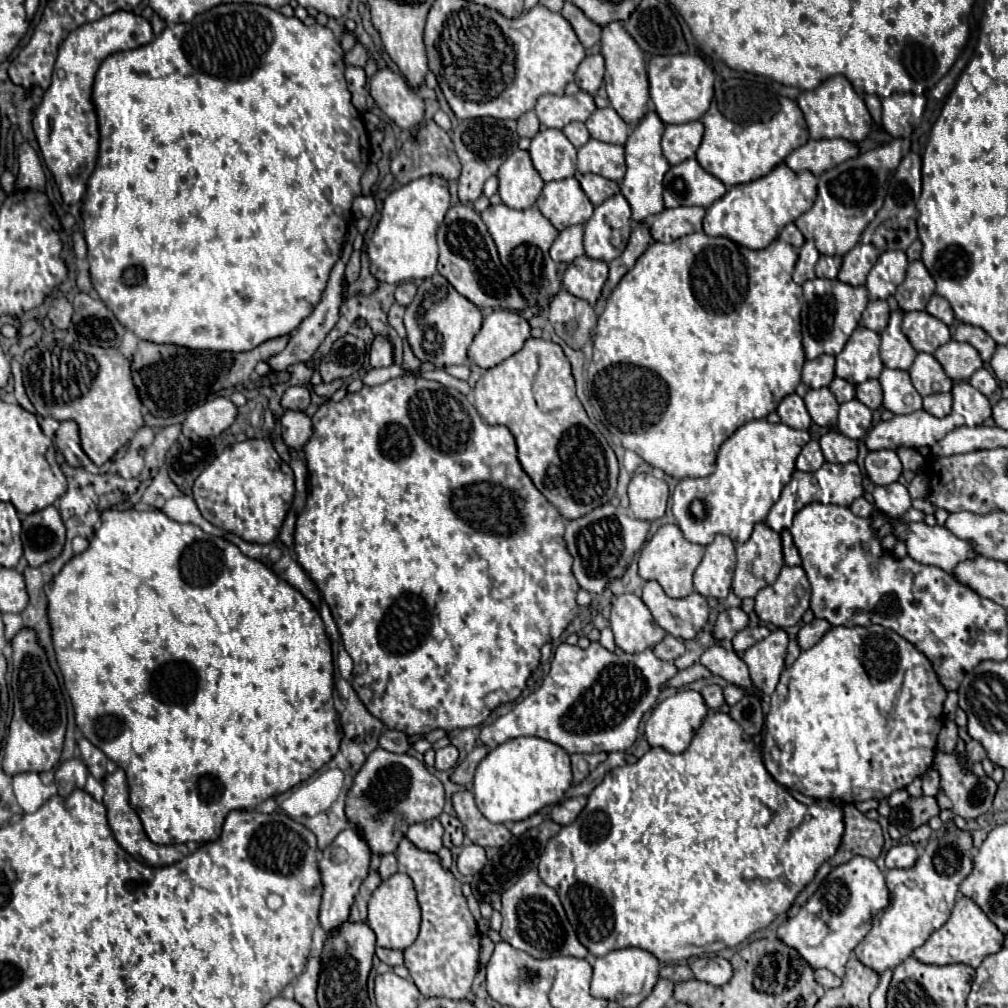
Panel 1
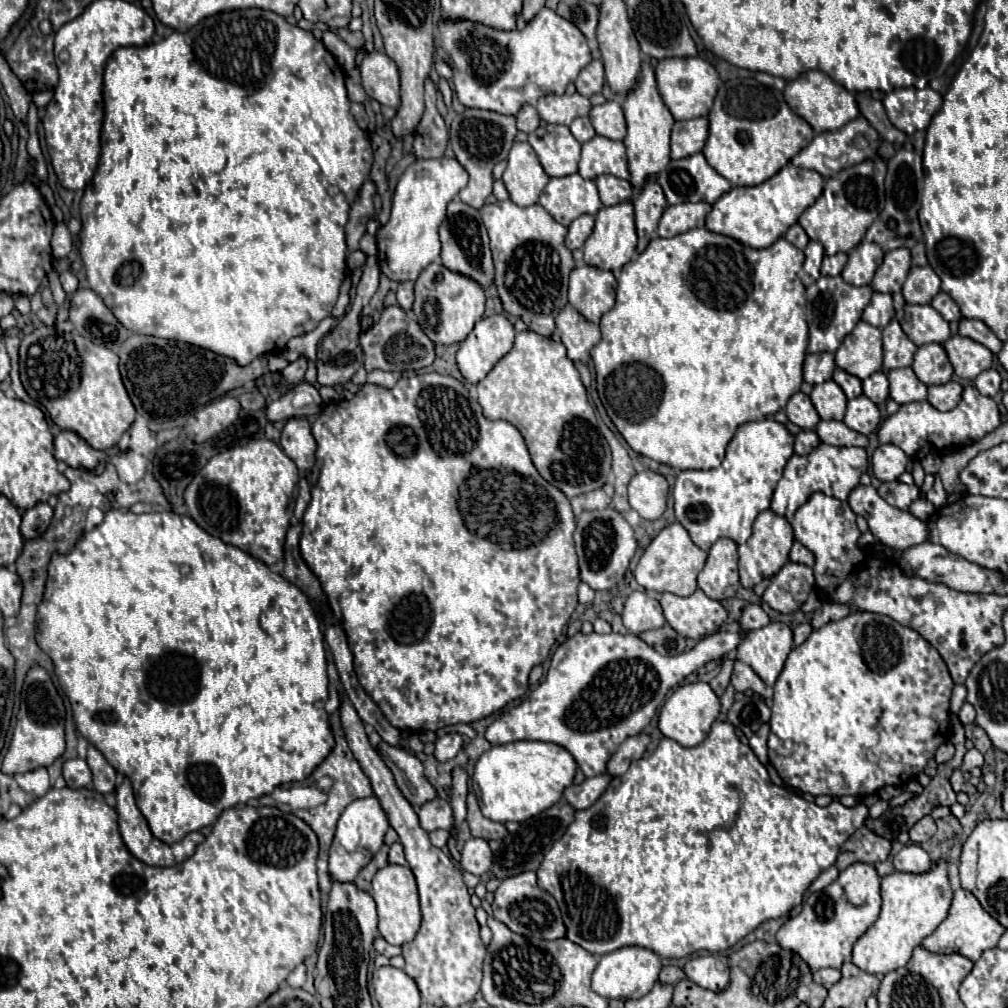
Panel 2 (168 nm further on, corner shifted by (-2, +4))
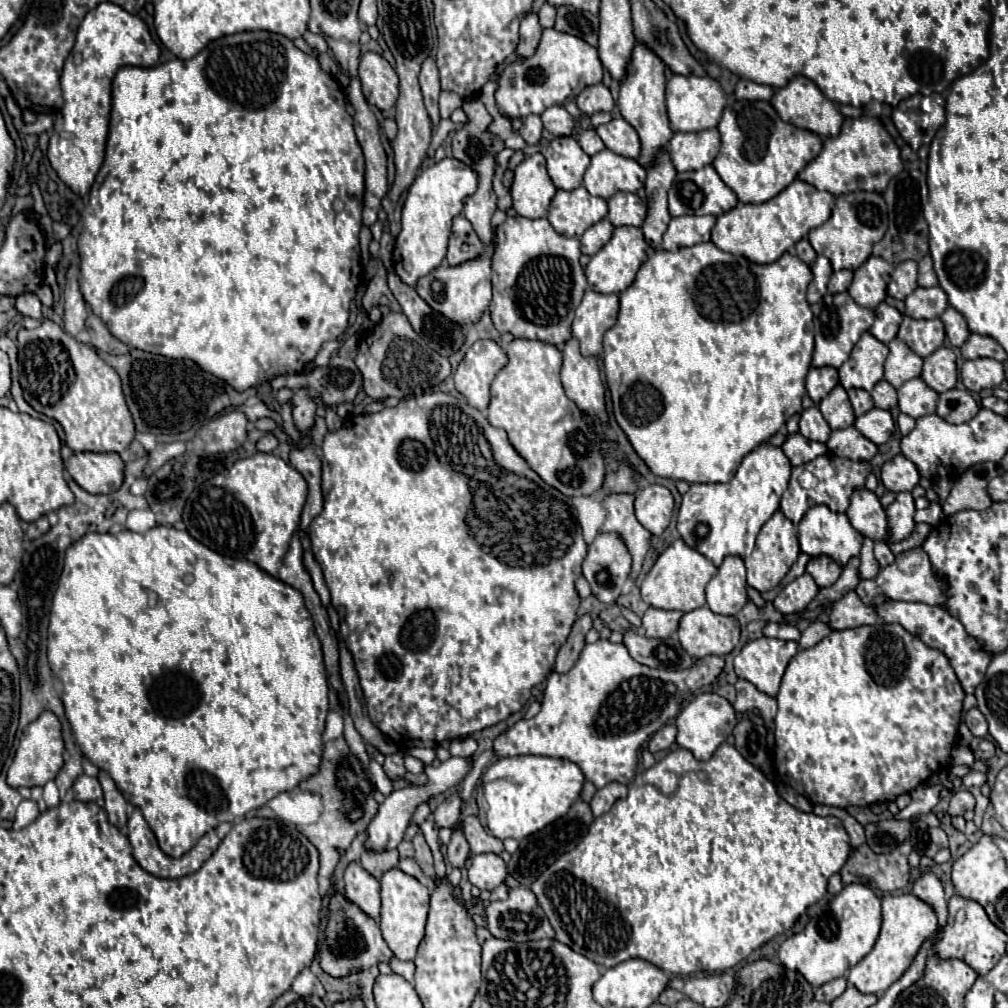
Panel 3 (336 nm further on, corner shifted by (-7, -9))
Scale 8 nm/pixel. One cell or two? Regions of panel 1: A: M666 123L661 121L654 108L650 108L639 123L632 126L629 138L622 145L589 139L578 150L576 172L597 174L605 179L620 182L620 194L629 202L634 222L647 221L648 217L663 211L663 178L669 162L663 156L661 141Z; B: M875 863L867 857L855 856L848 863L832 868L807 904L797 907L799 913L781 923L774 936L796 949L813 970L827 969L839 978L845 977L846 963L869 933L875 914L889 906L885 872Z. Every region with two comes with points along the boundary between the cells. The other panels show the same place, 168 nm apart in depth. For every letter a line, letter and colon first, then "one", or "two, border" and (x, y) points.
A: two, border (624, 146), (625, 172), (621, 181)
B: one

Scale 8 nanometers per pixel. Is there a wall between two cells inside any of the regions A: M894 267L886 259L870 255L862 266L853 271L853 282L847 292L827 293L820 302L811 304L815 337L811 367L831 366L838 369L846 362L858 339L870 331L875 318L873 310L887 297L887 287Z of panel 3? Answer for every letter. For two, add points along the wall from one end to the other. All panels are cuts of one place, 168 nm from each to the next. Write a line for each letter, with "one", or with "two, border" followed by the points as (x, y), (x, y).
A: two, border (847, 291), (860, 305), (868, 307), (872, 311)

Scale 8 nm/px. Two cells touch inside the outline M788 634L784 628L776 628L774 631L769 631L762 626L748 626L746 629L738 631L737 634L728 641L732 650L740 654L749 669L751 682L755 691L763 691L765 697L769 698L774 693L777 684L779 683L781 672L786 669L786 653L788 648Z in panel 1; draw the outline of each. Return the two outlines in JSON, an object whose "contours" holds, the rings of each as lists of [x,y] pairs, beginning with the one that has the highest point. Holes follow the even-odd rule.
{"contours":[[[[748,626],[746,629],[738,631],[737,634],[728,641],[732,650],[738,654],[742,654],[746,649],[755,645],[755,643],[762,641],[764,637],[769,635],[770,631],[762,626]]],[[[776,628],[741,654],[749,669],[755,691],[763,691],[767,698],[774,693],[781,672],[786,669],[785,658],[789,641],[786,629]]]]}

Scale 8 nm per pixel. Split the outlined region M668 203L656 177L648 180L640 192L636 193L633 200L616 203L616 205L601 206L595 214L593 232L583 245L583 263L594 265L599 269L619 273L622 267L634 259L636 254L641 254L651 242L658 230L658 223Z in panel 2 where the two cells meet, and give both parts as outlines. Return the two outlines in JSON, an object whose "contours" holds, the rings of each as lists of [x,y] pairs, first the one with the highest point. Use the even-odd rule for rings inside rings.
{"contours":[[[[656,177],[648,180],[632,200],[635,212],[635,228],[638,238],[636,254],[641,254],[658,230],[658,223],[668,203]]],[[[632,200],[616,203],[616,205],[601,206],[595,214],[593,232],[583,245],[583,263],[594,265],[599,269],[619,273],[622,267],[636,256],[636,245],[638,242],[635,228],[635,212]]]]}

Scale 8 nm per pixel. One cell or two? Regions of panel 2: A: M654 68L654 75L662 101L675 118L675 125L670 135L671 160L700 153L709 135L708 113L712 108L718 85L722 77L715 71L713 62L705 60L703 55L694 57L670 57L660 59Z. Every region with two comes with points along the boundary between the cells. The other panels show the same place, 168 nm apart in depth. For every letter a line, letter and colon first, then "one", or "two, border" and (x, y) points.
A: two, border (706, 117), (697, 116), (676, 121)

